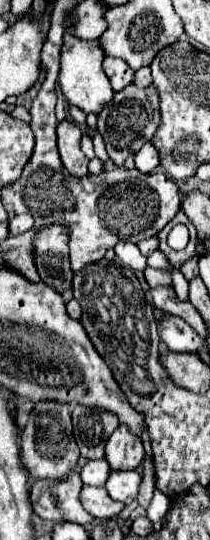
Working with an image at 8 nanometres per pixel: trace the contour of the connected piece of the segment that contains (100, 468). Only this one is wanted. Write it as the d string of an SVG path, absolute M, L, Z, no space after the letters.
M99 459L99 461L89 461L83 469L81 469L81 479L85 485L95 485L95 487L101 487L105 485L105 481L109 479L109 463L105 459Z

